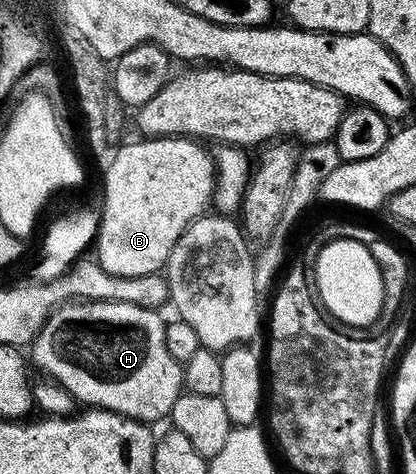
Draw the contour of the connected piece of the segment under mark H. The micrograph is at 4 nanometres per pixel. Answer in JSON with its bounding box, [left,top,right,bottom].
[28,301,184,425]

